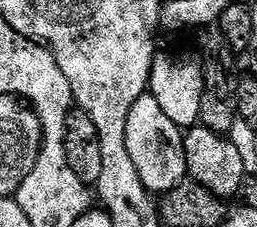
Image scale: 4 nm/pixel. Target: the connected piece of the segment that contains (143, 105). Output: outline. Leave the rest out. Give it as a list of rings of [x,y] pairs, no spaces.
[[[150,93],[138,97],[130,109],[130,121],[126,121],[126,149],[130,149],[134,169],[138,169],[138,177],[142,177],[142,185],[148,191],[172,191],[178,184],[185,182],[188,166],[181,128],[176,127],[174,121],[166,117],[166,113],[162,113],[162,105],[158,105]]]

